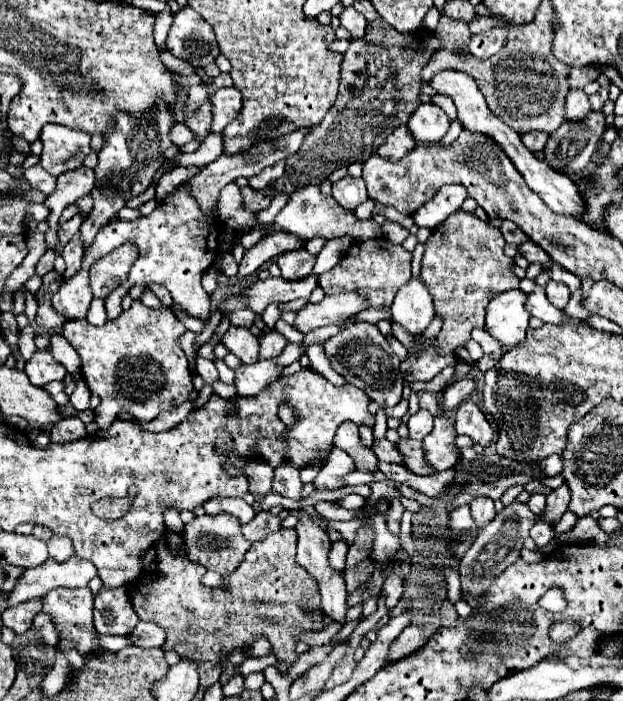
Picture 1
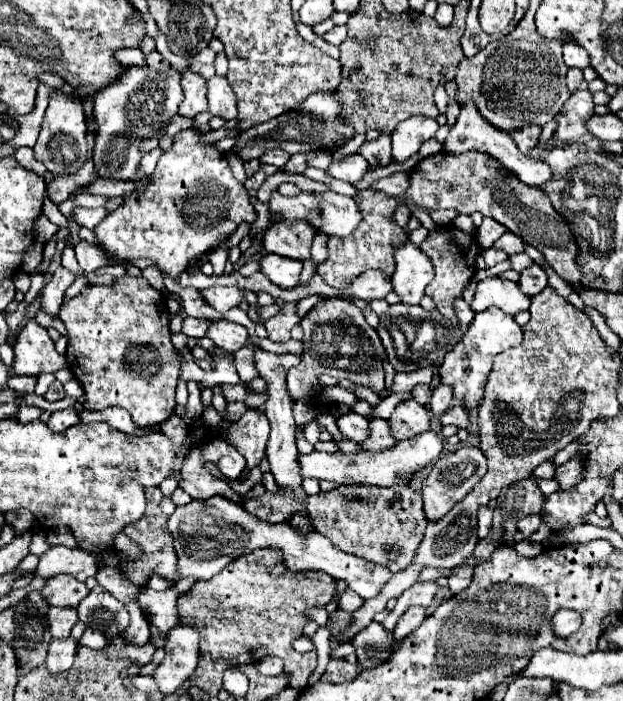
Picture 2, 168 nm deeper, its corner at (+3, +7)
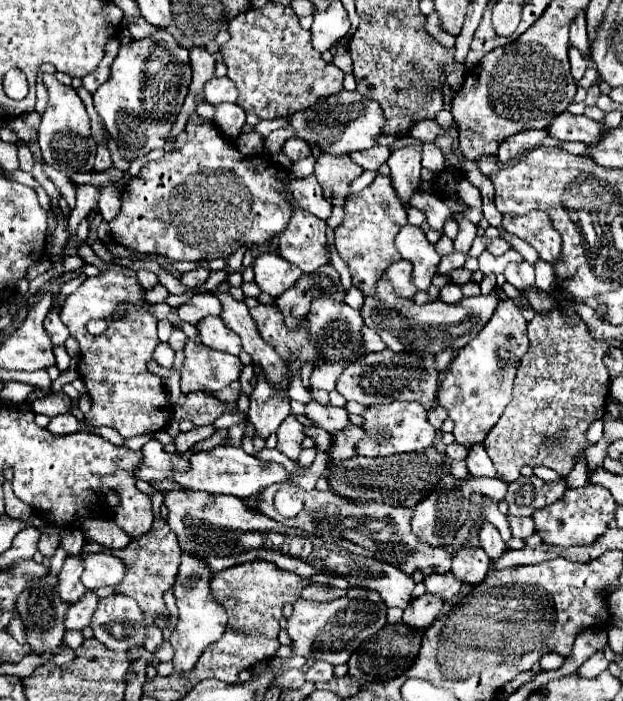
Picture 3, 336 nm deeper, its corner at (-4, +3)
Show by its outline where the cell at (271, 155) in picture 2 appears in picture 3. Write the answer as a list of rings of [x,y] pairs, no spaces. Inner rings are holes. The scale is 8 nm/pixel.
[[[291,137],[285,145],[283,145],[283,153],[289,161],[299,161],[307,155],[311,155],[311,149],[307,149],[305,141],[299,141],[297,137]]]

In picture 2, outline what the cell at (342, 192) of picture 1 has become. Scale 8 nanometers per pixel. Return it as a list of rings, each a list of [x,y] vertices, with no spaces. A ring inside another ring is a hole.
[[[356,153],[356,155],[344,157],[338,163],[330,163],[330,167],[326,169],[326,175],[334,177],[334,179],[348,181],[348,183],[356,183],[356,181],[360,181],[366,175],[366,171],[368,171],[366,159]]]

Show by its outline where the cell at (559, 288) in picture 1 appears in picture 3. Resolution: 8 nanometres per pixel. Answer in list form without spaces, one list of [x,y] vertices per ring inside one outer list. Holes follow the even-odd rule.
[[[521,263],[521,265],[509,265],[505,269],[505,279],[517,287],[519,291],[525,291],[529,287],[535,285],[535,267],[529,263]]]

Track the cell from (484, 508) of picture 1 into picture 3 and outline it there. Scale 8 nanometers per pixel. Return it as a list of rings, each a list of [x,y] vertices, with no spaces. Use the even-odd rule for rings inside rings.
[[[485,523],[479,531],[479,539],[481,539],[481,547],[485,549],[485,553],[491,557],[491,559],[497,559],[503,551],[505,551],[505,543],[499,535],[499,531],[495,529],[495,525],[491,523]]]

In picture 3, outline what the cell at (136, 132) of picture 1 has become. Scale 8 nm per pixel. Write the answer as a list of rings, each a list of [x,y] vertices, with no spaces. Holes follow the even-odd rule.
[[[159,29],[155,35],[145,39],[135,39],[131,47],[121,47],[119,55],[111,65],[111,77],[103,83],[95,95],[93,103],[111,139],[119,141],[119,151],[129,155],[145,155],[151,149],[159,149],[165,145],[173,123],[169,115],[173,115],[175,105],[183,105],[187,95],[187,85],[191,83],[191,65],[189,51],[179,47],[177,41],[165,31]],[[161,105],[173,105],[169,111],[163,111]],[[123,139],[123,143],[121,143]],[[129,139],[137,139],[135,143]]]

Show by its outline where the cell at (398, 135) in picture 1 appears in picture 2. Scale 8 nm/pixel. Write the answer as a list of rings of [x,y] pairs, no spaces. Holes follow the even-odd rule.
[[[382,133],[380,139],[368,141],[358,149],[358,153],[370,163],[370,167],[386,167],[390,163],[390,151],[392,145],[388,133]]]

